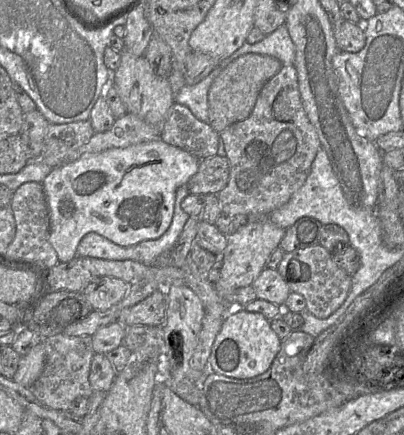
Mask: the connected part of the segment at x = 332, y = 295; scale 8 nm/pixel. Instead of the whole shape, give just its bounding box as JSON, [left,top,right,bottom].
[277,244,352,319]

